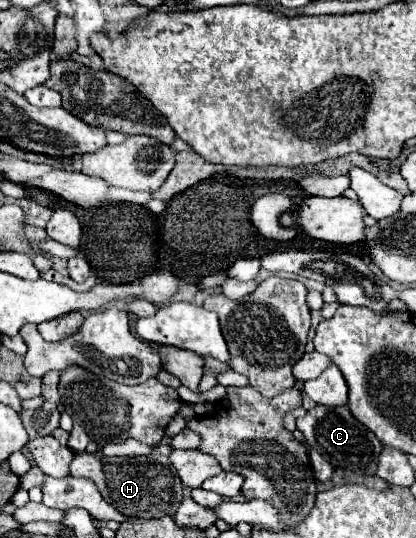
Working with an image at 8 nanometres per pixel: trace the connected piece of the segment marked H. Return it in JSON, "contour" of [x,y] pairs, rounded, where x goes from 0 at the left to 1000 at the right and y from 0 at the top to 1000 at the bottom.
{"contour":[[[406,825],[368,829],[368,840],[353,848],[310,848],[310,851],[276,848],[257,851],[257,859],[243,840],[228,844],[180,840],[166,881],[224,892],[243,922],[300,959],[329,959],[329,963],[421,959],[421,948],[430,944],[430,933],[440,926],[440,903],[416,862],[406,859],[406,844],[411,844]]]}

